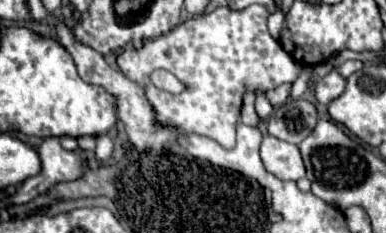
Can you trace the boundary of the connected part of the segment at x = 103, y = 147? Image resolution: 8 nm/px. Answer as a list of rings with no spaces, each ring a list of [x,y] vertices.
[[[107,134],[97,136],[97,150],[95,150],[97,158],[105,160],[105,158],[111,156],[111,152],[113,152],[113,140],[111,140],[111,136],[107,136]]]

